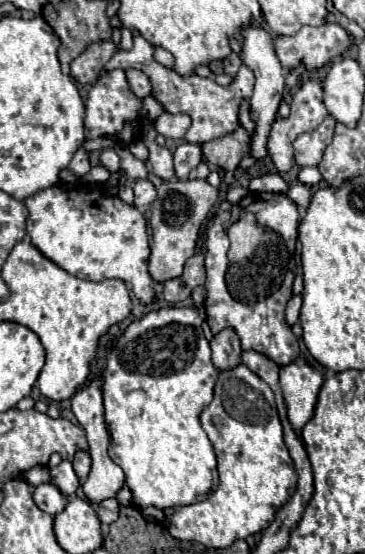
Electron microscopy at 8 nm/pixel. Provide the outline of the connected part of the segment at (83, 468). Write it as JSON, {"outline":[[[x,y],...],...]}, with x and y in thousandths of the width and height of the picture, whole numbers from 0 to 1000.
{"outline":[[[216,812],[216,816],[205,819],[200,845],[205,845],[211,859],[216,859],[216,863],[222,863],[222,870],[227,870],[227,866],[238,863],[238,856],[244,856],[244,845],[249,845],[249,827],[244,827],[244,816]]]}

